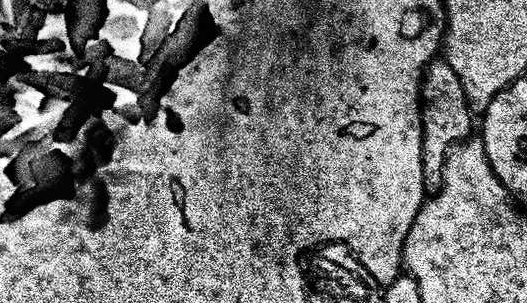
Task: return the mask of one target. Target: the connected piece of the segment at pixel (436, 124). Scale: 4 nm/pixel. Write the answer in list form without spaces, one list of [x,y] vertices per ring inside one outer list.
[[[445,61],[432,62],[427,68],[423,88],[423,174],[439,177],[442,176],[445,156],[449,151],[447,143],[462,144],[472,134],[473,108],[467,100],[467,90],[463,88],[461,77]]]

